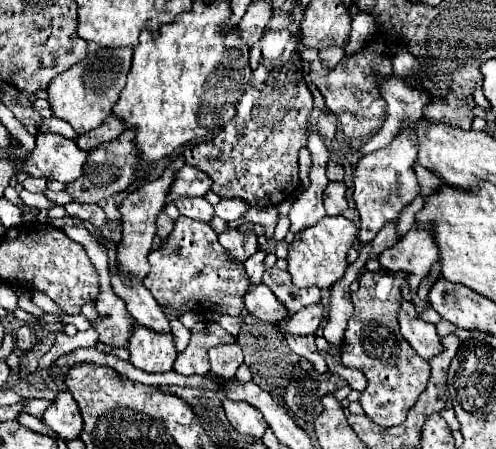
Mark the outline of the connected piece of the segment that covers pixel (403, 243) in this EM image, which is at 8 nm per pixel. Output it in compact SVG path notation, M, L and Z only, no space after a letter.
M414 225L410 229L410 233L404 239L400 239L394 247L386 249L378 257L378 261L390 271L406 273L406 281L412 291L412 303L414 303L414 309L418 315L430 307L428 301L422 301L416 295L420 281L430 271L432 263L438 261L438 249L436 249L436 243L432 241L432 233L428 233L428 229L418 229L418 225Z

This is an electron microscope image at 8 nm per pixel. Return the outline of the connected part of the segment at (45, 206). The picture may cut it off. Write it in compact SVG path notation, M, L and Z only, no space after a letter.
M26 189L20 191L20 199L22 199L22 203L26 203L26 205L38 207L40 213L44 213L44 215L46 215L48 209L52 207L52 203L50 203L42 193L30 193L30 191L26 191Z

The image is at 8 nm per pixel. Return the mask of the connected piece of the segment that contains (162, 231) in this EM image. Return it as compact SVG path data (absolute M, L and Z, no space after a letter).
M162 211L160 213L160 217L158 217L158 221L156 221L156 225L158 225L158 231L156 231L156 235L164 241L166 237L168 237L168 233L174 229L174 221Z

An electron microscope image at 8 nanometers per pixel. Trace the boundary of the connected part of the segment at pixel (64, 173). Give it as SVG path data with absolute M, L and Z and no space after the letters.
M38 133L34 151L22 159L22 171L30 177L72 183L80 177L88 153L72 139L54 133Z

